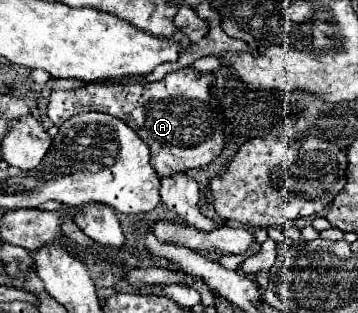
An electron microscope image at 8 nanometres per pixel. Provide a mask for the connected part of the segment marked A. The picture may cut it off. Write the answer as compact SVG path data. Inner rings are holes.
M191 67L173 71L161 81L147 83L143 79L123 77L119 83L95 81L79 87L77 91L53 91L47 105L47 115L53 125L61 127L69 117L83 113L85 103L89 109L109 113L125 121L151 149L151 167L157 177L185 173L211 163L219 151L223 151L225 137L225 115L223 105L215 95L215 75L199 73Z

